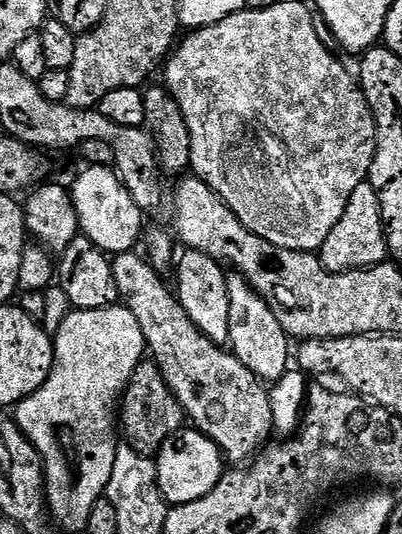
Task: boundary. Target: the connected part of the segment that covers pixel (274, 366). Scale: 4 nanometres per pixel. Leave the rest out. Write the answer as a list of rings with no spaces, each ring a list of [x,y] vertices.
[[[232,273],[227,276],[227,298],[230,322],[228,343],[244,367],[266,383],[277,381],[290,368],[290,338],[273,309],[255,292],[243,276]]]

